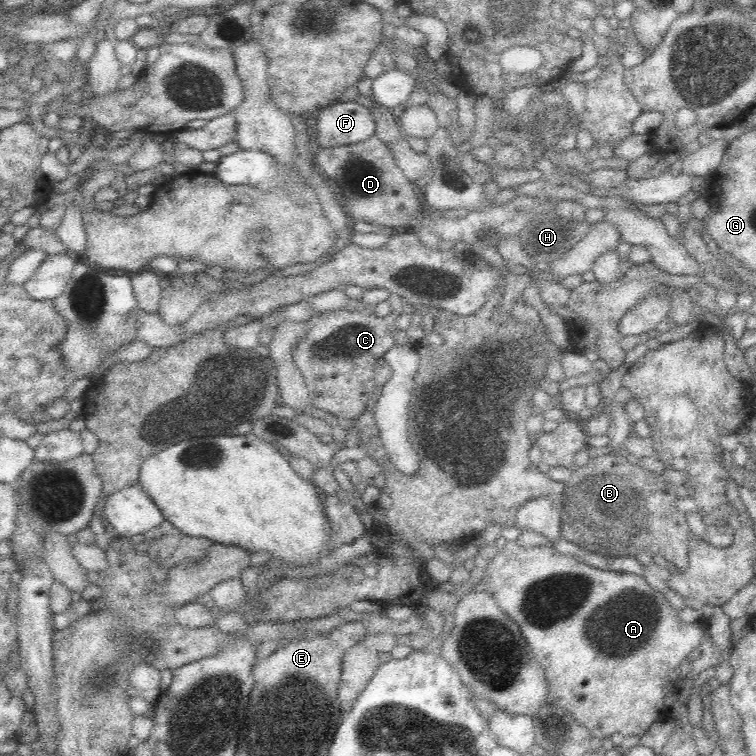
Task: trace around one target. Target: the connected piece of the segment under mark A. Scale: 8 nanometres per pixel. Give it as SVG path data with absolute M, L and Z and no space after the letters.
M508 542L502 549L489 552L486 560L482 563L484 575L481 582L485 590L494 595L496 605L500 611L504 611L512 621L516 622L522 630L522 636L530 648L530 656L536 658L538 664L546 670L546 681L550 694L547 703L563 707L574 719L584 726L592 738L612 738L616 733L622 737L642 736L654 722L666 720L667 710L673 710L670 699L670 672L680 666L683 660L691 658L698 650L701 640L704 639L706 627L699 622L685 623L678 617L679 607L674 607L667 601L666 596L652 588L642 575L628 574L627 572L602 572L598 568L590 568L586 564L580 564L575 559L568 560L564 554L560 554L553 546L520 546L518 542Z

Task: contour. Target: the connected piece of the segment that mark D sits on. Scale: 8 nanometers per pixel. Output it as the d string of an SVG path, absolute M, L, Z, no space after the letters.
M375 134L356 144L321 148L313 164L326 174L338 200L351 222L364 221L390 230L415 228L421 213L421 200L396 164L390 147Z

